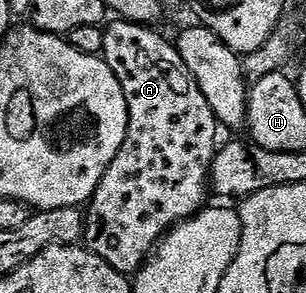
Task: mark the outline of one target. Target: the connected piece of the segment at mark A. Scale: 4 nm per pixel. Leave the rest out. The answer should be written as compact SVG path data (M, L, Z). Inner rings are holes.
M110 22L104 28L101 55L123 89L129 124L119 153L115 153L87 204L83 243L120 275L133 277L145 266L157 244L172 227L184 219L192 219L206 206L205 198L211 195L209 170L213 168L213 159L219 150L219 124L215 113L211 113L211 105L207 105L207 97L203 97L203 89L199 89L195 77L191 77L187 65L183 65L183 57L170 40L168 43L163 36L156 35L153 32L156 30L149 25L113 22L117 23Z

